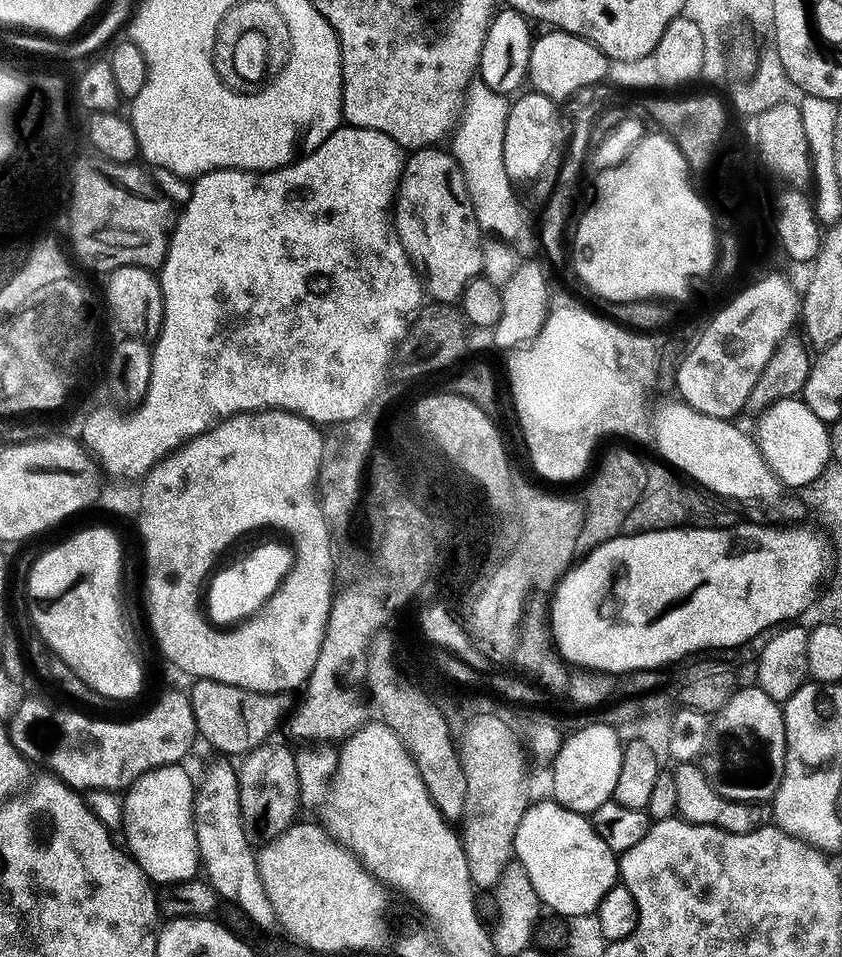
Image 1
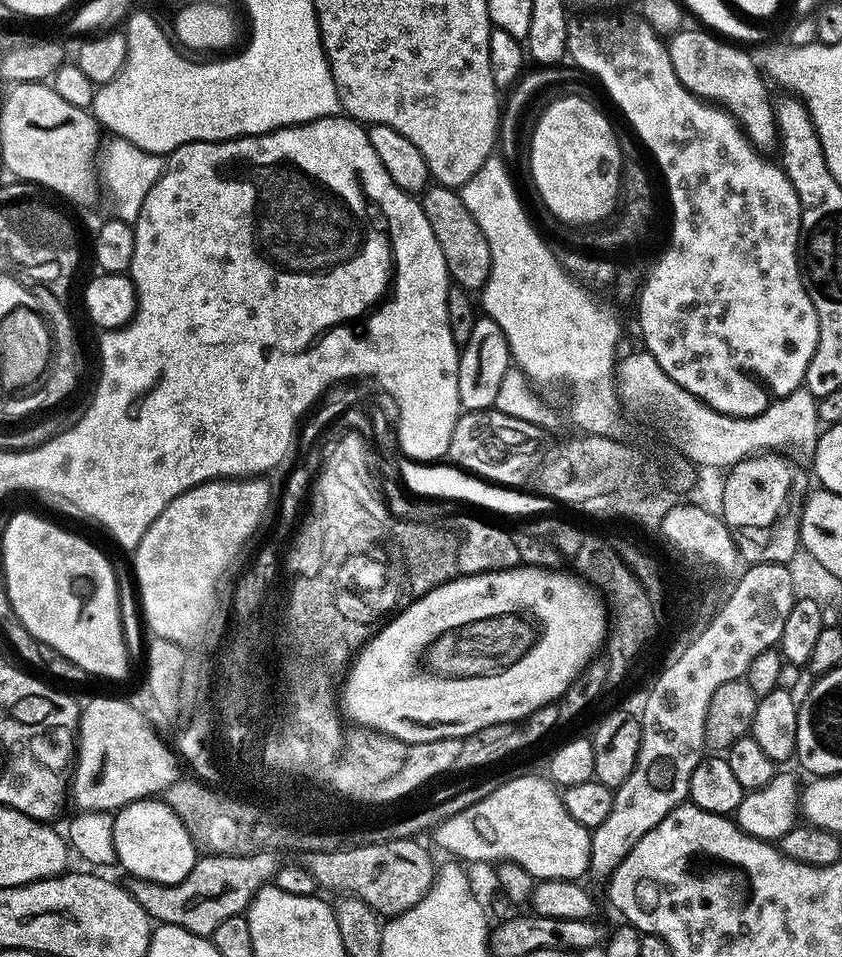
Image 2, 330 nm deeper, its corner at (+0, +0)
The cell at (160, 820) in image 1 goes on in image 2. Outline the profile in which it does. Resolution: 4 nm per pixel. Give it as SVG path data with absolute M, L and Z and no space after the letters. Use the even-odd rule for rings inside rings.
M160 798L135 800L115 813L113 842L119 867L124 867L129 877L138 880L153 880L163 884L182 882L195 866L198 853L192 844L186 826Z

